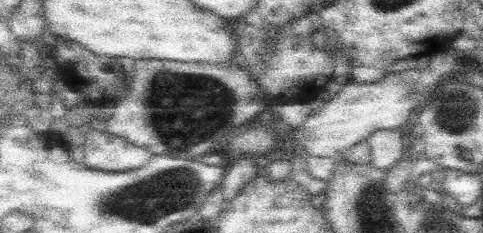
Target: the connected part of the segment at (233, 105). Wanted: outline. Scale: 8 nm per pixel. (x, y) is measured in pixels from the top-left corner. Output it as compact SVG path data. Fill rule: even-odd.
M142 59L135 65L132 87L128 95L115 101L116 107L105 125L110 134L128 140L138 147L148 148L154 155L200 159L206 153L212 153L213 145L220 143L237 127L248 125L262 117L269 104L264 99L265 91L239 61L218 67L202 62L178 63L178 61Z

